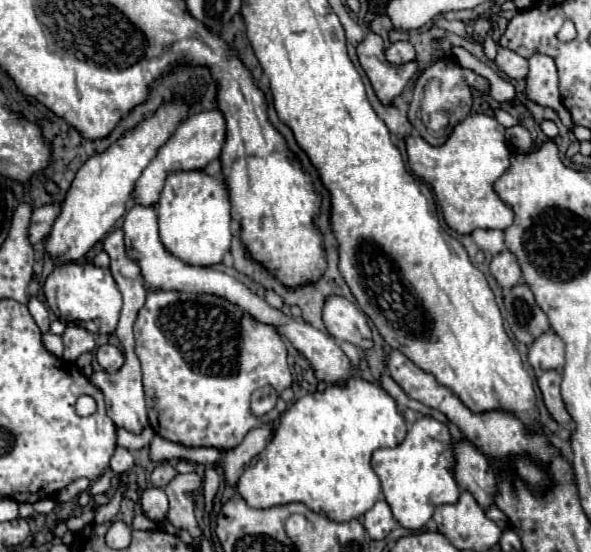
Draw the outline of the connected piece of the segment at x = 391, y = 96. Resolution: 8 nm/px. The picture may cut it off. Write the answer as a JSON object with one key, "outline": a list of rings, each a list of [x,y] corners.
{"outline":[[[367,32],[365,40],[357,48],[357,56],[359,56],[359,64],[365,70],[377,98],[385,106],[393,104],[393,100],[403,92],[409,78],[399,66],[393,66],[385,60],[383,40],[375,36],[373,32]]]}

